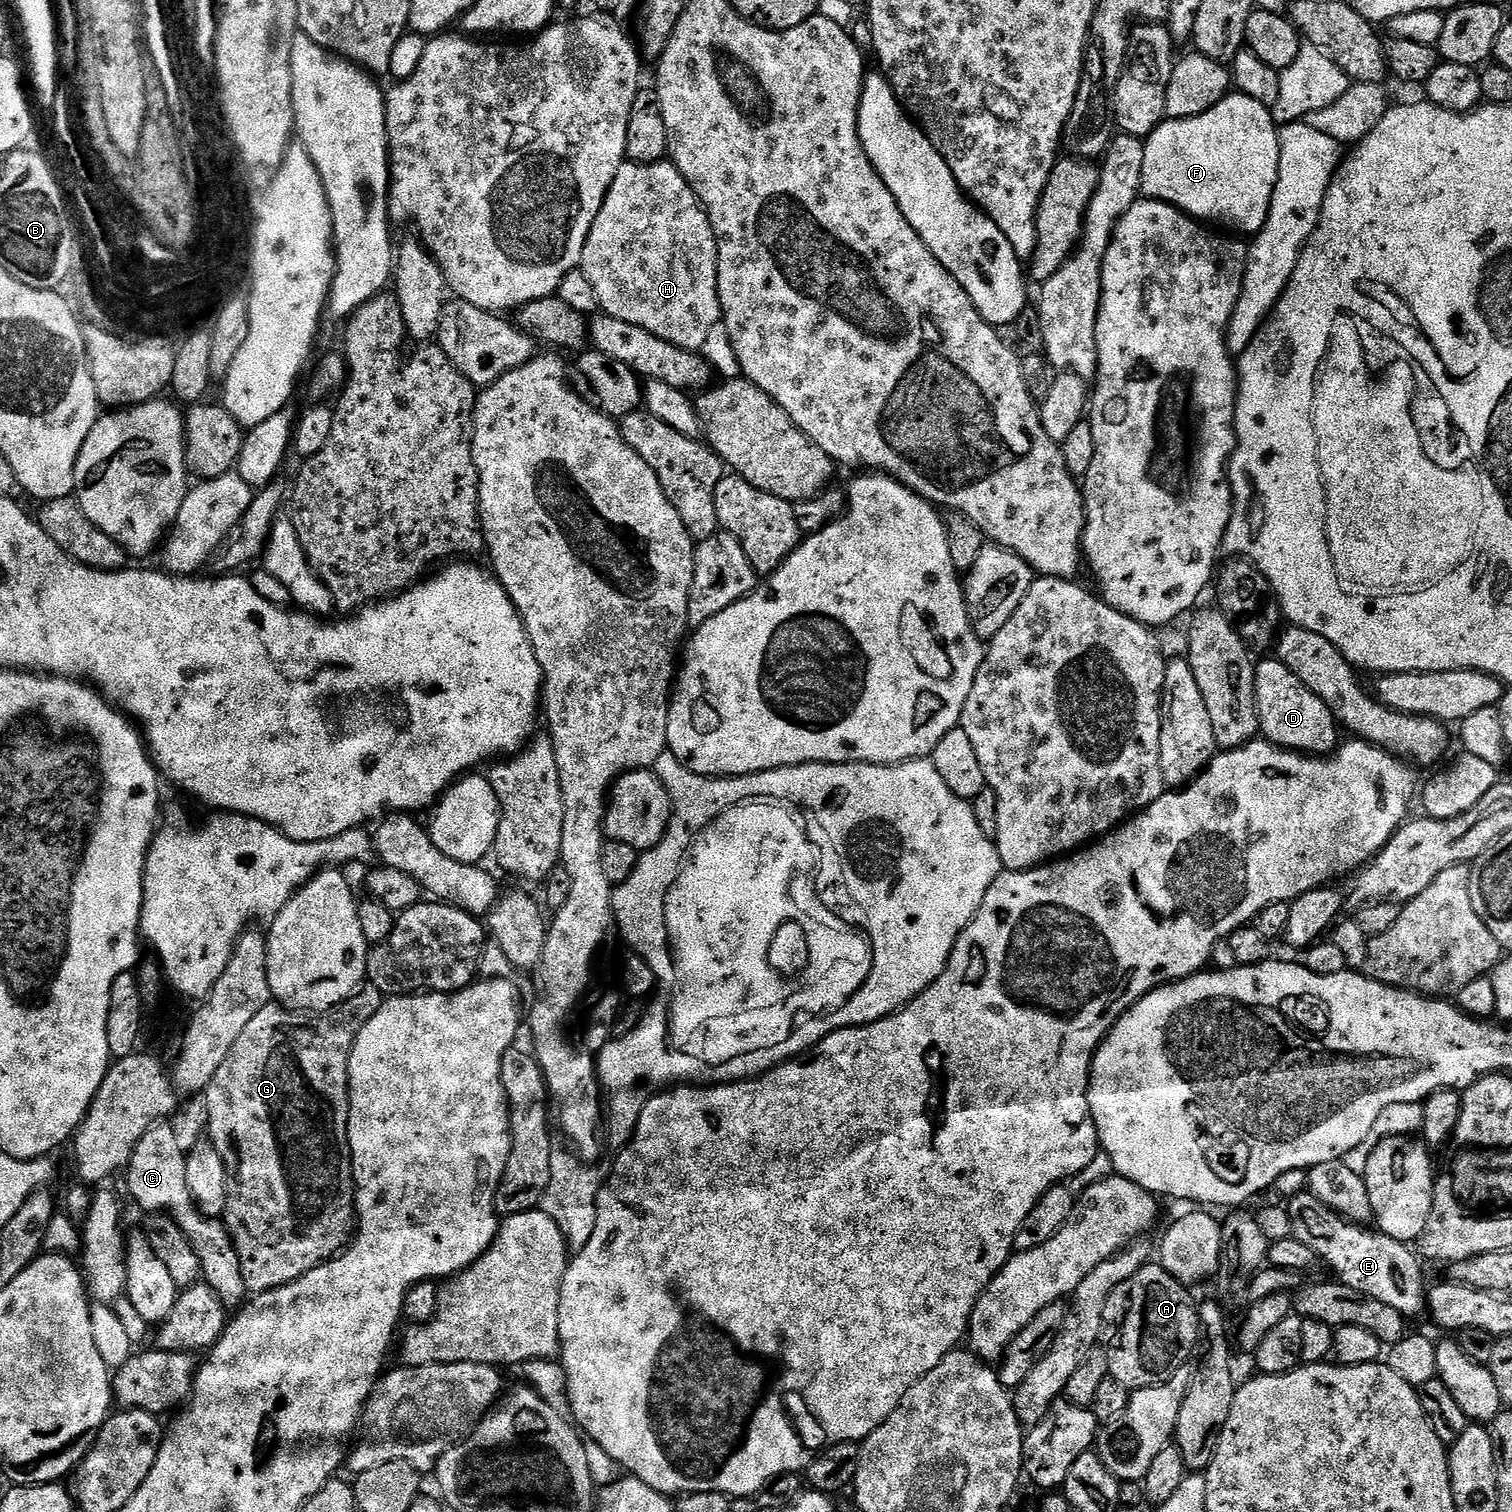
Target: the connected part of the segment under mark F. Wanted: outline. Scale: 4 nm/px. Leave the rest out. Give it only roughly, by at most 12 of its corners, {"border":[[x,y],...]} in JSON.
{"border":[[1229,94],[1144,140],[1141,193],[1236,234],[1278,182],[1269,108]]}

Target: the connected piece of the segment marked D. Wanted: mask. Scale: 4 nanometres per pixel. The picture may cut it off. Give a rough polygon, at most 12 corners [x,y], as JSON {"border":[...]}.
{"border":[[1281,660],[1256,664],[1260,731],[1316,758],[1335,753],[1338,725]]}

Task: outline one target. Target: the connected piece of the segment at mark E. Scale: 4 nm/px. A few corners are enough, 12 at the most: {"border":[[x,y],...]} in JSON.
{"border":[[1307,1190],[1291,1239],[1339,1283],[1406,1318],[1425,1311],[1422,1260]]}

